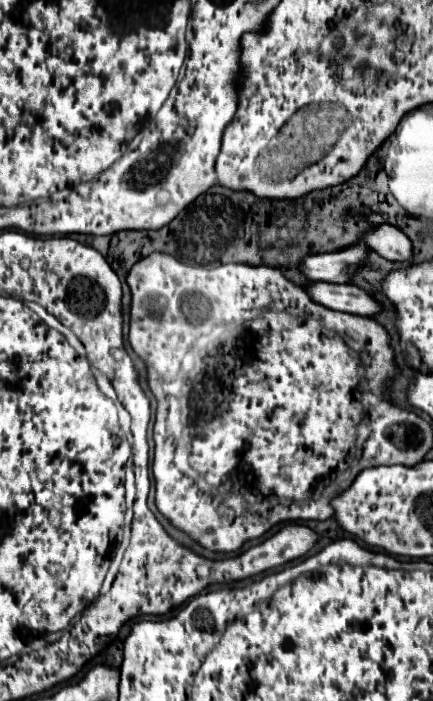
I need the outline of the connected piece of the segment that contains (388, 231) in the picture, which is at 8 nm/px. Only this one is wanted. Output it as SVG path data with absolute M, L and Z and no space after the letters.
M380 224L374 230L366 230L362 242L392 262L402 262L412 256L412 242L408 236L390 224Z

